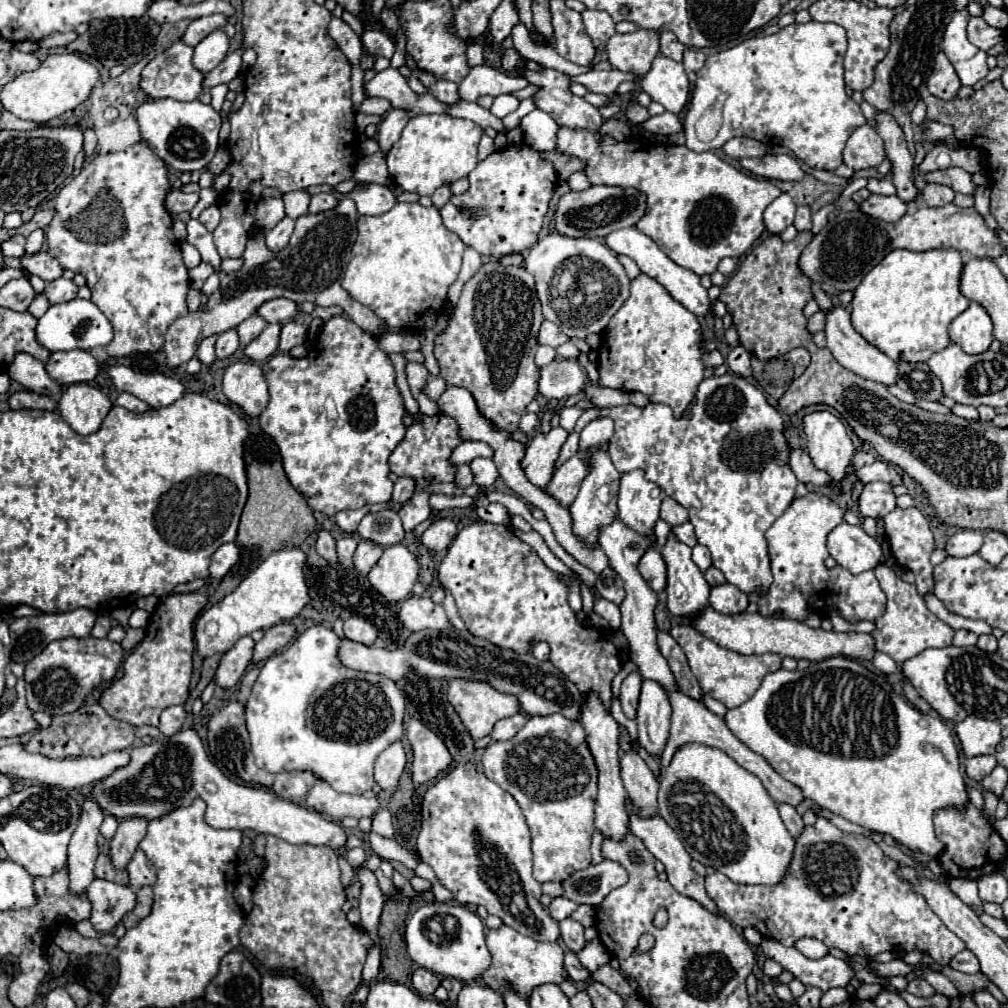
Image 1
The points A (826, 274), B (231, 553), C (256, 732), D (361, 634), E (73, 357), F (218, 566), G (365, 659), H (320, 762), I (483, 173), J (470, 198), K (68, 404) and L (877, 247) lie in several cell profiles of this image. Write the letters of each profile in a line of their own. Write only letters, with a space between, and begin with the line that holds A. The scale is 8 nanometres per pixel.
A L
B F
C H
D
E
G
I J
K

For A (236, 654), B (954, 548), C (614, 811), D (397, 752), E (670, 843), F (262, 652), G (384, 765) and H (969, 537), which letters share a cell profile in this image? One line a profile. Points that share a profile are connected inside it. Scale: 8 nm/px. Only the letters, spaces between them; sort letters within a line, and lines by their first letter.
A
B H
C
D G
E
F

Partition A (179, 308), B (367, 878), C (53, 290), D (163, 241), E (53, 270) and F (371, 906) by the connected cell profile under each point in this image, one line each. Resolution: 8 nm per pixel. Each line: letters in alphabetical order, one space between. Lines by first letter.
A D
B F
C
E

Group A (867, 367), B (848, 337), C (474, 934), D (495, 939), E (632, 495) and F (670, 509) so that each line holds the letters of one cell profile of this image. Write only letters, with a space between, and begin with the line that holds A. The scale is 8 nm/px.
A B
C
D
E
F

